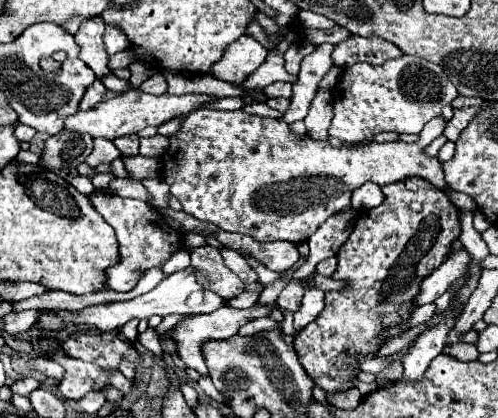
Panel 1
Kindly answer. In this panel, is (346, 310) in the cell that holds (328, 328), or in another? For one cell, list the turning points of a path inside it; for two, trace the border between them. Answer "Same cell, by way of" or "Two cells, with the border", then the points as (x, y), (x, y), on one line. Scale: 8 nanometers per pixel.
Same cell, by way of (336, 321)

